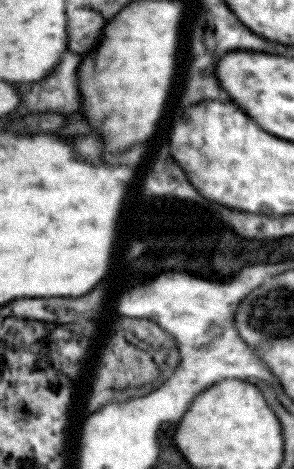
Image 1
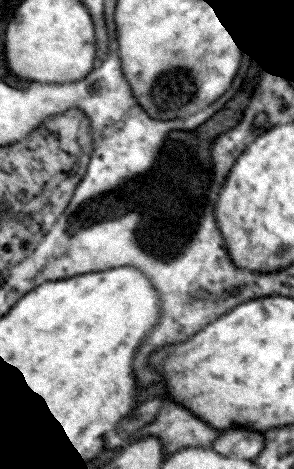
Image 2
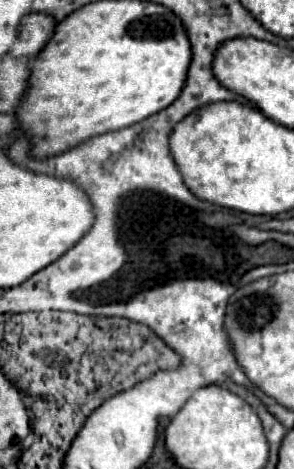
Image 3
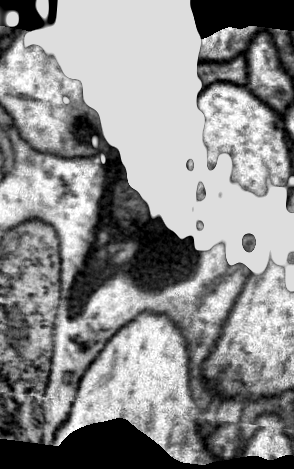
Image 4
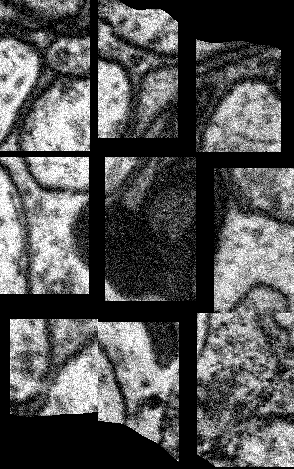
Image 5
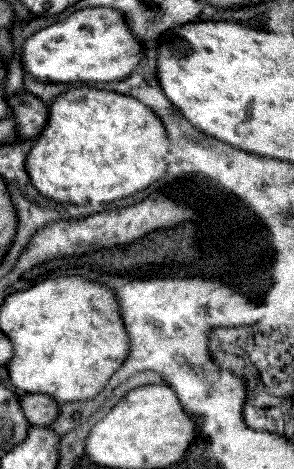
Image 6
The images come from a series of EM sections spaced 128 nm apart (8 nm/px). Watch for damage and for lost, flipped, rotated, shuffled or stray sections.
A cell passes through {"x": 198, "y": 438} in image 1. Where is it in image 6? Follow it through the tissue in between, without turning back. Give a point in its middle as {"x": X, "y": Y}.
{"x": 147, "y": 431}

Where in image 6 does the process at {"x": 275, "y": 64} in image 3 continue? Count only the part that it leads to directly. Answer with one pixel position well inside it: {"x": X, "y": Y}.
{"x": 92, "y": 46}

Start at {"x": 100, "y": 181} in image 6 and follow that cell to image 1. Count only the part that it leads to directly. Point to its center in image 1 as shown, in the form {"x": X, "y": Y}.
{"x": 228, "y": 158}

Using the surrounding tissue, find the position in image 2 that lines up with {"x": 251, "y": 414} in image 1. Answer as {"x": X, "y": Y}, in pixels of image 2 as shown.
{"x": 87, "y": 23}

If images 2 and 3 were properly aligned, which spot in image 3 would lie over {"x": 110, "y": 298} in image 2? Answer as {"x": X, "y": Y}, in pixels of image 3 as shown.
{"x": 74, "y": 221}

